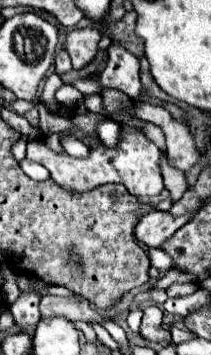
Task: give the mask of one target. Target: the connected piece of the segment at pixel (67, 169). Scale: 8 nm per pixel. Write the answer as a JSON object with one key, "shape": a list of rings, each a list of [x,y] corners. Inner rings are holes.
{"shape":[[[123,131],[123,141],[119,143],[117,149],[107,149],[99,145],[97,149],[89,153],[87,159],[75,159],[75,157],[69,157],[67,153],[57,155],[49,151],[43,141],[33,141],[33,143],[27,143],[27,159],[47,167],[51,177],[59,185],[71,191],[91,191],[105,183],[121,183],[135,197],[145,197],[145,195],[155,197],[163,189],[163,177],[161,177],[161,167],[159,167],[161,149],[141,133]]]}

